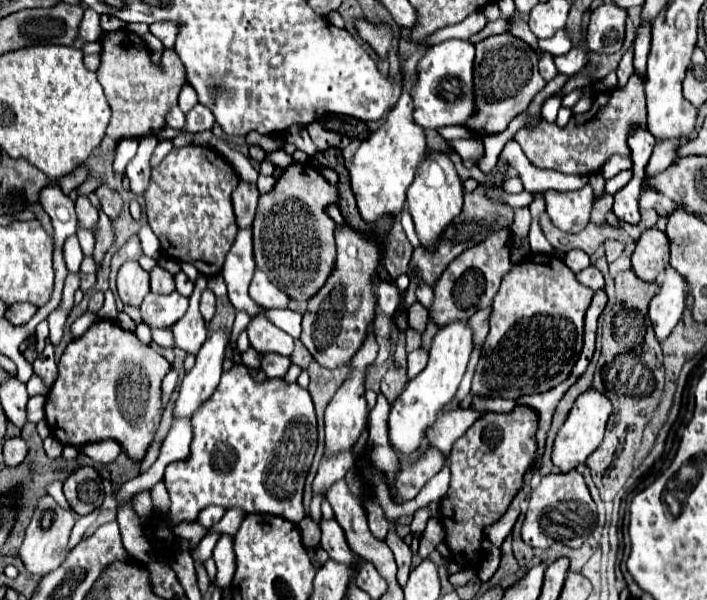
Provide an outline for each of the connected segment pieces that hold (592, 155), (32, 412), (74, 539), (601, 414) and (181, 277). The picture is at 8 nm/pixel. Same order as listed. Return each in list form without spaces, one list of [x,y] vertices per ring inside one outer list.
[[[632,74],[626,88],[614,92],[598,92],[594,94],[594,104],[588,112],[572,116],[564,128],[556,124],[540,122],[534,130],[520,128],[514,140],[520,144],[522,152],[536,168],[556,170],[562,174],[578,174],[592,176],[598,174],[604,162],[612,154],[630,156],[628,150],[628,132],[634,124],[646,126],[646,96],[644,96],[644,80]]]
[[[44,396],[30,398],[26,412],[28,412],[28,422],[34,422],[34,424],[40,422],[44,418]]]
[[[97,508],[86,516],[80,516],[77,518],[75,525],[71,531],[70,539],[68,542],[68,551],[71,551],[82,539],[83,535],[97,519],[100,514],[100,509]]]
[[[590,388],[588,392],[578,396],[578,400],[574,402],[564,426],[556,434],[554,450],[552,450],[552,464],[558,466],[560,472],[564,472],[564,474],[574,470],[578,464],[584,464],[586,458],[600,446],[610,414],[612,414],[612,404],[604,394]]]
[[[180,272],[180,274],[176,274],[176,290],[182,294],[182,296],[192,296],[192,290],[194,290],[194,284],[186,278],[186,274],[184,272]]]

